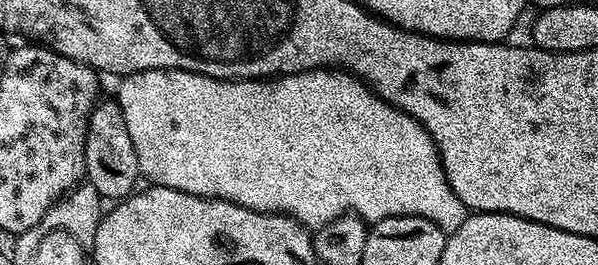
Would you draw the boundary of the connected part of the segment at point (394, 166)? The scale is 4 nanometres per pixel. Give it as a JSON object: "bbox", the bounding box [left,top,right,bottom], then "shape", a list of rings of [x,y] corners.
{"bbox":[117,68,468,235],"shape":[[[324,68],[322,70],[306,70],[305,72],[297,72],[296,74],[281,74],[270,80],[265,78],[240,78],[232,80],[229,78],[214,78],[213,76],[205,76],[197,72],[189,72],[188,70],[142,70],[136,74],[128,74],[122,79],[123,82],[119,86],[119,95],[117,101],[121,112],[125,116],[125,125],[129,127],[129,140],[133,140],[133,152],[137,152],[137,164],[139,165],[140,175],[148,183],[156,186],[164,186],[165,188],[173,188],[180,190],[186,194],[193,196],[201,196],[202,198],[220,198],[226,202],[233,204],[241,204],[250,210],[256,210],[262,214],[287,214],[290,218],[295,218],[300,224],[308,228],[318,228],[329,224],[333,220],[337,220],[342,214],[354,214],[357,218],[362,218],[368,224],[374,224],[385,220],[386,218],[396,218],[397,216],[421,216],[425,220],[433,220],[433,224],[437,224],[437,228],[441,228],[446,235],[452,234],[457,228],[461,228],[461,224],[468,216],[468,208],[465,204],[461,204],[461,200],[457,200],[457,196],[453,192],[453,188],[449,188],[447,177],[443,171],[443,165],[439,159],[439,153],[435,147],[435,142],[429,136],[429,132],[418,122],[417,119],[409,117],[405,112],[401,112],[395,106],[389,105],[384,98],[379,98],[371,91],[370,86],[354,74],[340,70],[338,68]]]}

